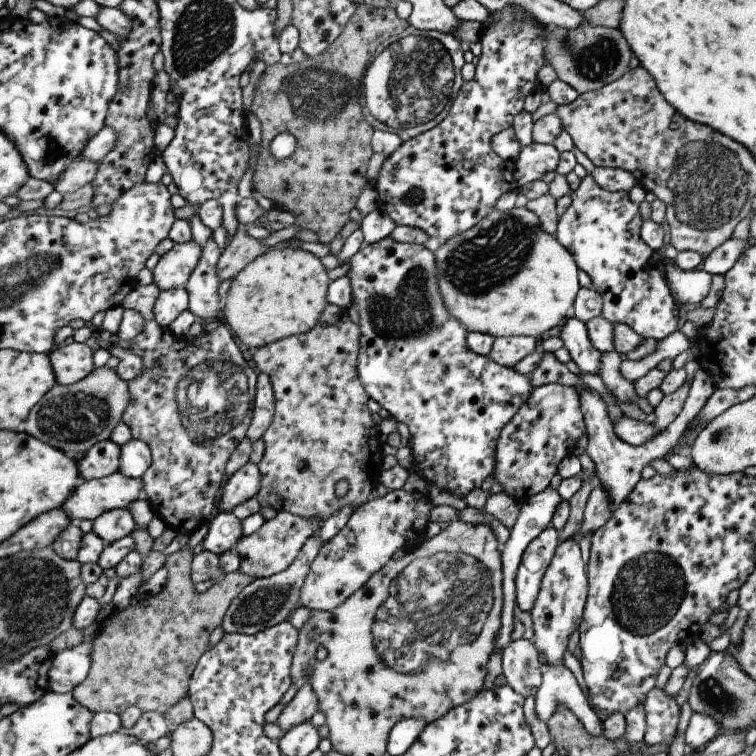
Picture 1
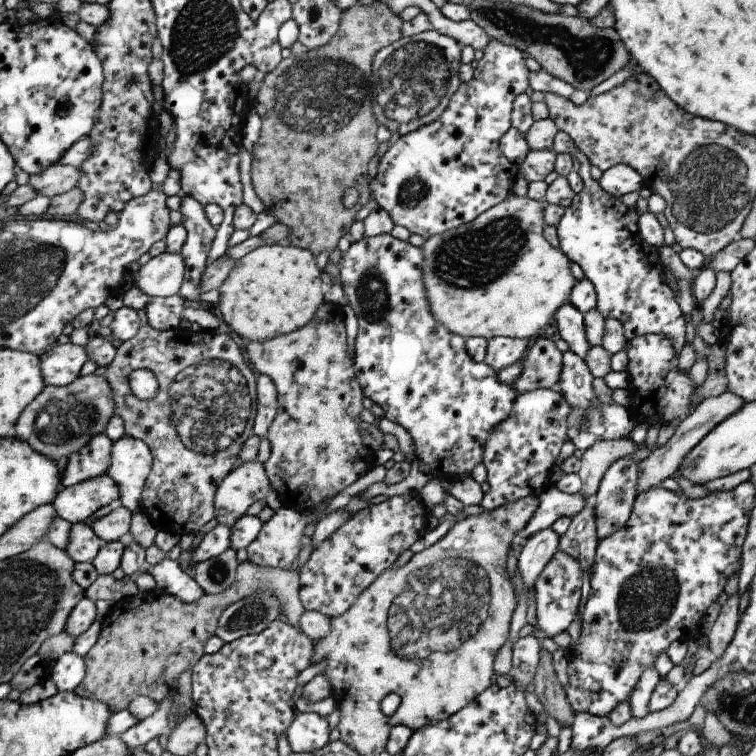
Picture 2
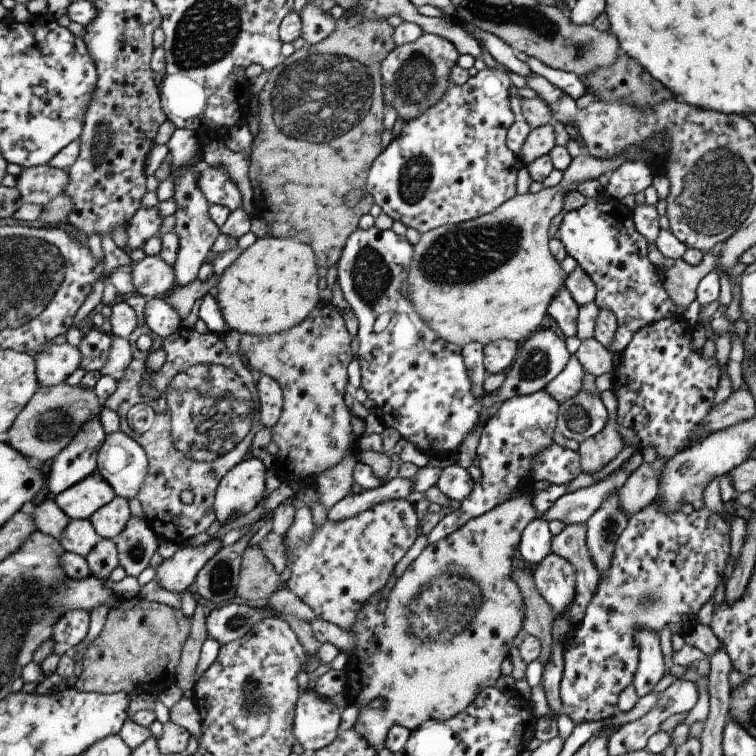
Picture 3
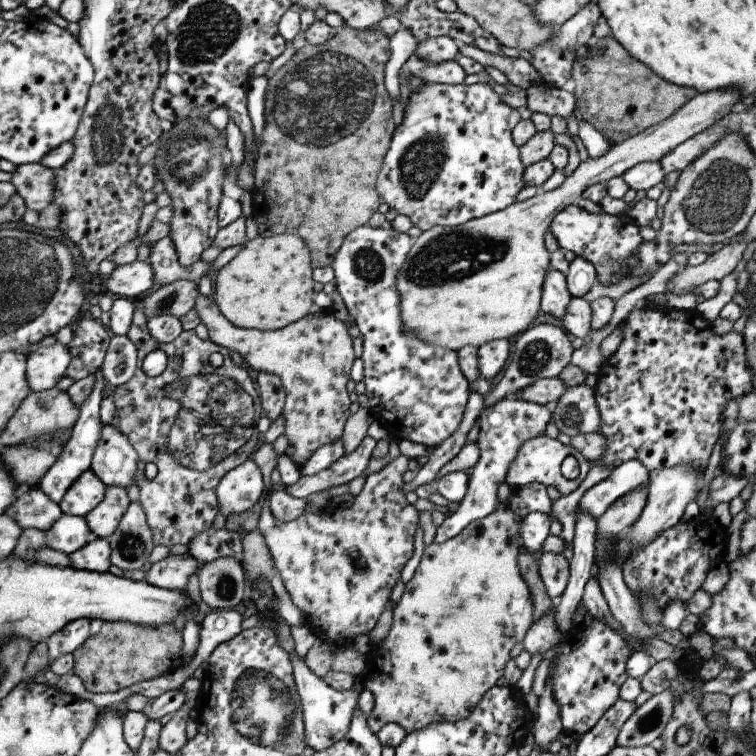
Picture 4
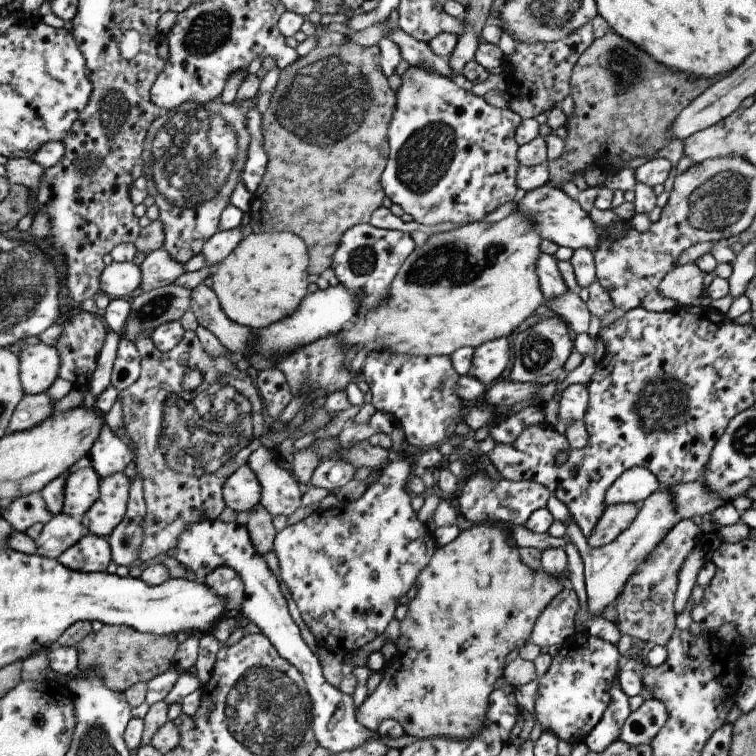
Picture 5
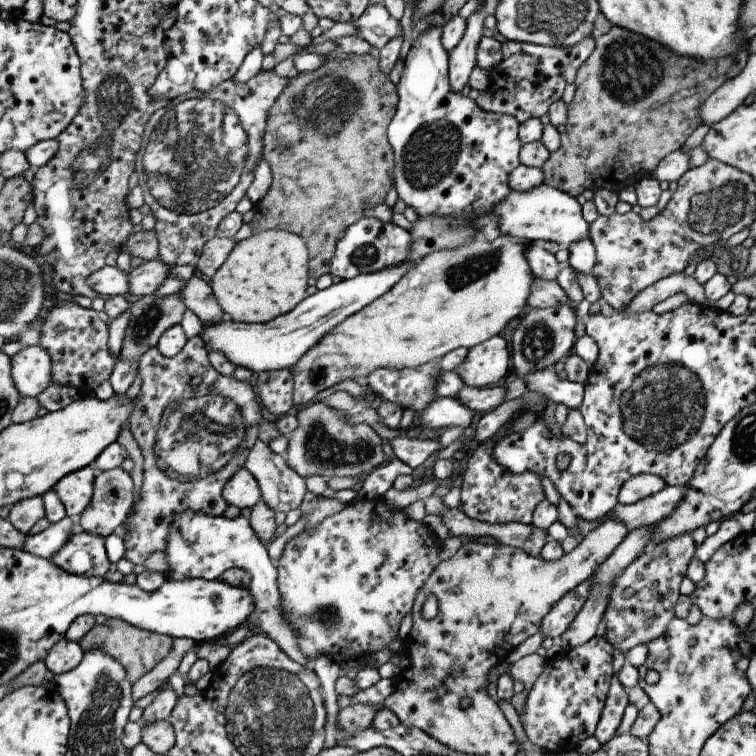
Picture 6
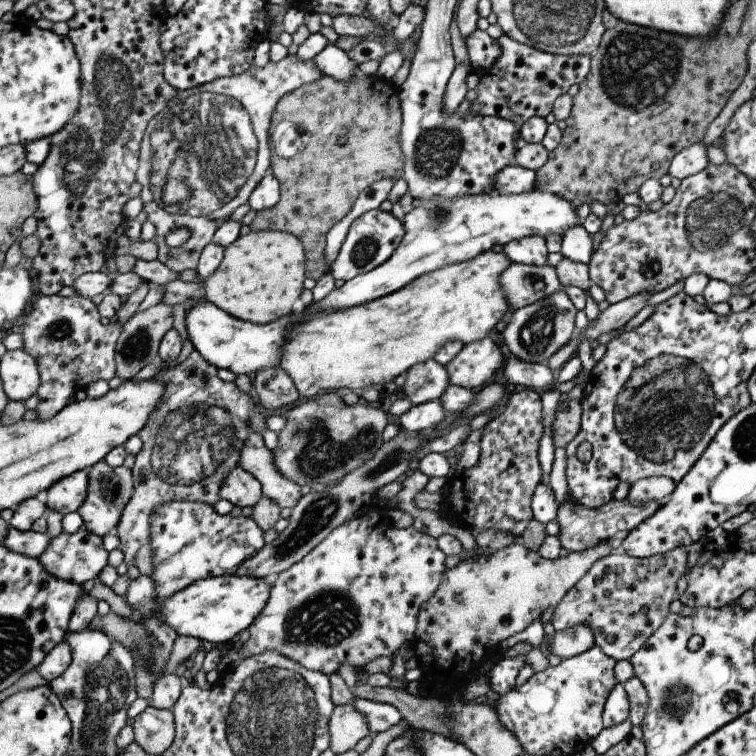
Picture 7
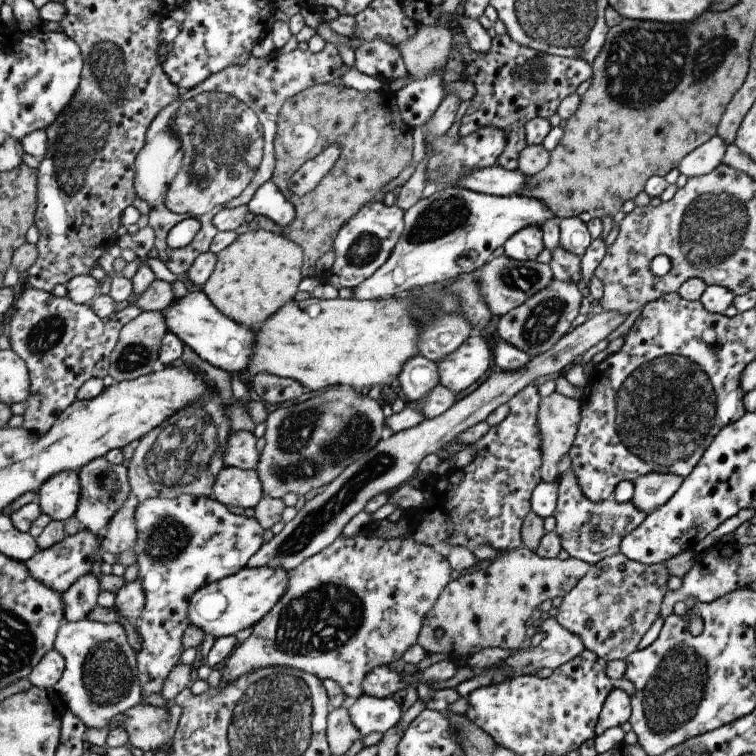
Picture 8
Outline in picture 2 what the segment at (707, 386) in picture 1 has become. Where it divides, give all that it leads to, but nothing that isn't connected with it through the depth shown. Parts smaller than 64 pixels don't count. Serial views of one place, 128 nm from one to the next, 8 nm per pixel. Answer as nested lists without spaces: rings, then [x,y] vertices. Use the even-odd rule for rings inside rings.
[[[575,352],[563,354],[563,367],[555,390],[562,393],[571,407],[588,408],[600,403],[592,388],[592,373],[586,361]],[[628,457],[610,465],[592,501],[599,540],[623,527],[631,515],[637,496],[637,468]]]

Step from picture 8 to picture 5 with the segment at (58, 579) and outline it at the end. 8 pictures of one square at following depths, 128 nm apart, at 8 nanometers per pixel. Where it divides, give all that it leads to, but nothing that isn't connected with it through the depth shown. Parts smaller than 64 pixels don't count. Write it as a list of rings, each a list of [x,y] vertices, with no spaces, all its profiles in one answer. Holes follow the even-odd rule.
[[[88,534],[79,538],[57,559],[60,564],[75,571],[101,573],[110,564],[110,549],[108,538]]]

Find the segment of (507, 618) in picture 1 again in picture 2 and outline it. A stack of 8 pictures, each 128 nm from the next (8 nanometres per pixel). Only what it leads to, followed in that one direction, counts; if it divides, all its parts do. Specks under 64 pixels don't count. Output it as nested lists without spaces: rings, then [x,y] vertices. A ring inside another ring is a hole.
[[[550,484],[539,495],[539,507],[520,535],[528,538],[532,533],[551,527],[560,517],[575,517],[589,501],[580,491],[574,494],[563,493],[554,484]]]

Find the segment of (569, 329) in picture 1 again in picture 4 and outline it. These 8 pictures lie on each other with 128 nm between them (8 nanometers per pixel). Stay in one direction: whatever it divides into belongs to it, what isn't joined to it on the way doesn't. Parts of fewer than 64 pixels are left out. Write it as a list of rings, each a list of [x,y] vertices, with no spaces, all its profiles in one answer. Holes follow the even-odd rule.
[[[555,268],[546,269],[541,289],[542,312],[548,312],[556,318],[563,318],[568,303],[573,297],[568,290],[565,276]]]

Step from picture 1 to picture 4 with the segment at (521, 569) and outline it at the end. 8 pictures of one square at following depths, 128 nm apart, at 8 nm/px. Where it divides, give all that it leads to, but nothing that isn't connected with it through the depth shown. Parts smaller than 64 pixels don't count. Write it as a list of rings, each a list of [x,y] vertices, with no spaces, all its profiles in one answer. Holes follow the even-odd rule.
[[[541,512],[527,514],[519,524],[522,548],[536,556],[542,555],[543,542],[550,535],[551,519],[551,516]]]

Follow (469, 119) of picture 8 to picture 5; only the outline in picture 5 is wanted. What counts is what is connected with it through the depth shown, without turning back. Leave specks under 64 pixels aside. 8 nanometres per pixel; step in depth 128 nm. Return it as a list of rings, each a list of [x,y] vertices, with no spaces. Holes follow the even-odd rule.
[[[591,22],[570,33],[561,41],[553,43],[521,43],[515,41],[514,54],[506,57],[506,63],[512,66],[512,78],[508,79],[507,90],[510,95],[510,110],[524,119],[534,119],[542,112],[548,112],[554,105],[560,104],[570,95],[570,77],[573,66],[580,55],[595,41]]]

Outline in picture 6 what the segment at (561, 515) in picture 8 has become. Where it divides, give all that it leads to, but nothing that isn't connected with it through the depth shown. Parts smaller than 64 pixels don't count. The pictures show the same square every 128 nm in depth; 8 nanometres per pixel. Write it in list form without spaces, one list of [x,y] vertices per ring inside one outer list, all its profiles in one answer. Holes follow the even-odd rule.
[[[667,485],[660,492],[643,498],[631,505],[616,503],[616,506],[606,516],[597,521],[589,521],[577,516],[578,542],[596,530],[606,519],[617,519],[625,524],[625,528],[632,532],[640,527],[650,527],[660,519],[666,518],[675,511],[683,497],[683,486]]]

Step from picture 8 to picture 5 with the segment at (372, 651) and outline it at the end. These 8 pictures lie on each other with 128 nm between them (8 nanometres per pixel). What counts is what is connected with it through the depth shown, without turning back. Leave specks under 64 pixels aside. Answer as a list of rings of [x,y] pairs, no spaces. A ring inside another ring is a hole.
[[[403,454],[393,456],[383,469],[377,471],[380,473],[378,474],[380,475],[378,482],[372,483],[369,480],[367,482],[368,488],[357,500],[340,502],[337,507],[331,509],[320,508],[302,521],[277,532],[273,542],[273,551],[279,560],[280,576],[282,576],[284,584],[286,584],[286,588],[288,588],[290,596],[296,602],[306,626],[314,634],[317,646],[322,648],[322,650],[333,652],[337,655],[340,654],[346,658],[349,654],[356,653],[368,642],[372,642],[374,638],[380,636],[387,626],[392,625],[392,619],[395,617],[394,611],[400,605],[398,599],[406,596],[408,590],[415,586],[418,575],[428,566],[430,559],[433,558],[433,552],[438,548],[434,535],[431,535],[428,527],[418,519],[417,512],[410,506],[412,494],[407,488],[407,480],[414,471],[413,461],[408,456]]]

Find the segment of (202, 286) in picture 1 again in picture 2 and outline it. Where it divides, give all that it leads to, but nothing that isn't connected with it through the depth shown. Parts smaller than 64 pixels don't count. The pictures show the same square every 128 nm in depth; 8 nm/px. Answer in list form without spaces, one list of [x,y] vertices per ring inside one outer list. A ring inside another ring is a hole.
[[[184,193],[179,195],[181,225],[187,232],[180,252],[185,260],[186,270],[179,292],[189,305],[196,305],[201,304],[198,300],[202,293],[199,284],[202,273],[206,269],[207,256],[212,241],[215,239],[217,227],[208,220],[201,202]]]

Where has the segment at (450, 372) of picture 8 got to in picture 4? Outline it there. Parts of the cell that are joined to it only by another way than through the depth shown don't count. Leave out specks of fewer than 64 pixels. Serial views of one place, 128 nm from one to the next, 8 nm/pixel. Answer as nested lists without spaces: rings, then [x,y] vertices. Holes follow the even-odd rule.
[[[498,339],[478,347],[479,374],[486,380],[492,380],[512,355],[512,346],[508,339]]]

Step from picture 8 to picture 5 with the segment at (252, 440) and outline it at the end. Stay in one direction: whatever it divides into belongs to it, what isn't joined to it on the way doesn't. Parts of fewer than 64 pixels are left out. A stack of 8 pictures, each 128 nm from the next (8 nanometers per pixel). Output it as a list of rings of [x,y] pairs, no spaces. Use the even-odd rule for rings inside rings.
[[[260,445],[248,457],[247,465],[256,474],[261,486],[261,506],[271,515],[290,516],[300,507],[302,491],[293,471],[278,465],[275,449]]]

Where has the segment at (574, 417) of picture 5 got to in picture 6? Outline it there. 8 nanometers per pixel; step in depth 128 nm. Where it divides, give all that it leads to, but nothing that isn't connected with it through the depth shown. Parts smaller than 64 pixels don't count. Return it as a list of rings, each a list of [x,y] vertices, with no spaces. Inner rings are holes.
[[[552,368],[532,371],[524,376],[528,390],[548,398],[548,402],[566,404],[570,409],[579,409],[583,401],[585,385],[562,380]]]

